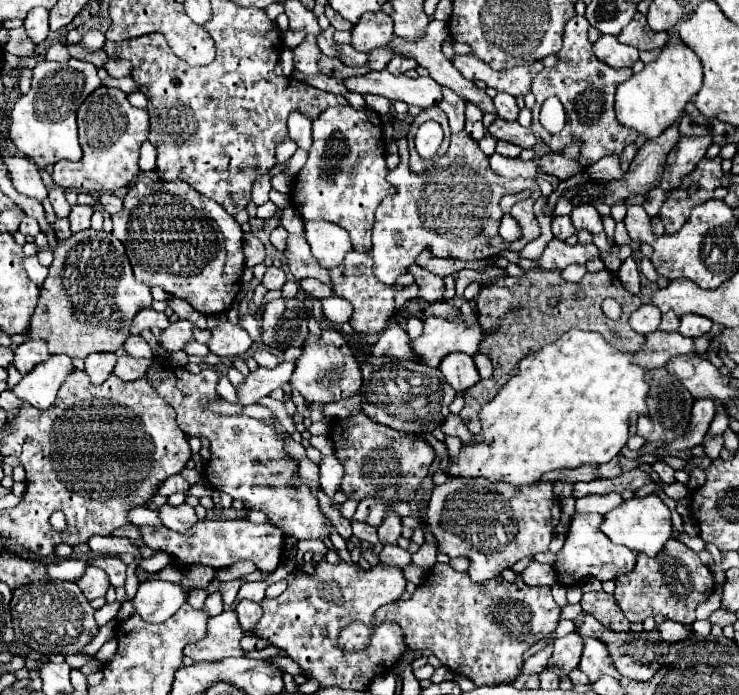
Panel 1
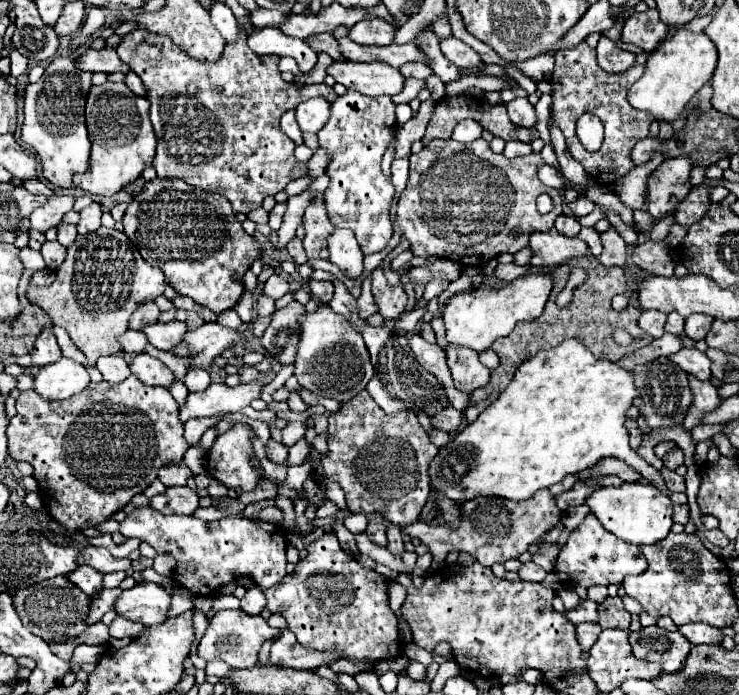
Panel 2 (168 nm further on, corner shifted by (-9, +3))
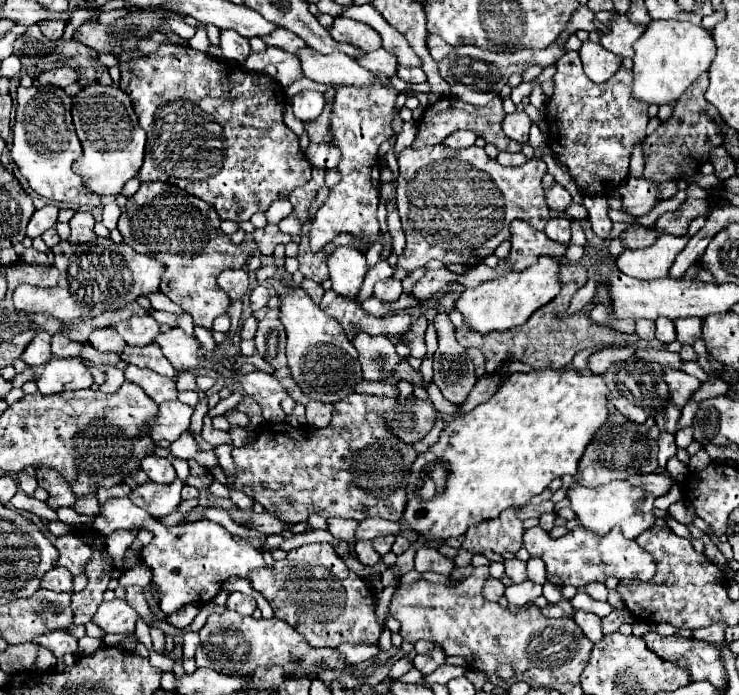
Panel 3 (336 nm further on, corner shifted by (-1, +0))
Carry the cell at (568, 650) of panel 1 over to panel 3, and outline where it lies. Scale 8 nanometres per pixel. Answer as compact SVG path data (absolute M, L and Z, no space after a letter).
M577 611L573 619L575 619L575 623L581 627L583 635L585 635L591 643L597 643L597 641L603 637L603 633L601 633L601 619L599 619L597 615Z

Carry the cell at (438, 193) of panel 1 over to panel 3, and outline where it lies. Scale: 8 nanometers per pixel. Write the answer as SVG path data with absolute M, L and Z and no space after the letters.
M439 143L435 147L423 149L407 147L399 153L397 161L397 211L401 217L403 233L407 237L407 245L403 255L399 255L397 267L405 271L423 267L431 259L439 259L445 265L461 263L465 267L475 267L483 263L483 259L491 255L501 243L511 239L509 227L513 219L527 221L537 231L543 231L545 223L551 219L551 211L545 201L545 191L541 187L541 177L547 173L543 159L529 159L521 167L501 167L497 159L487 157L487 153L477 145L457 151Z

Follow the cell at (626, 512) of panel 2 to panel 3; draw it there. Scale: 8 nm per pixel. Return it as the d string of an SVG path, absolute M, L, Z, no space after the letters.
M611 481L595 489L571 485L567 497L571 501L569 507L575 511L577 519L587 529L595 529L599 535L607 535L613 527L619 527L627 539L637 539L641 533L645 533L655 525L655 515L653 515L655 497L637 487L627 485L627 481Z

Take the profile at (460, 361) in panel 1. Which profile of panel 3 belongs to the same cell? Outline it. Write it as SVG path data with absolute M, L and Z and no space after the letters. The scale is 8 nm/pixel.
M439 313L433 323L439 335L439 349L433 355L433 383L441 389L447 401L459 405L477 383L475 367L467 357L465 347L457 343L455 327L449 317Z

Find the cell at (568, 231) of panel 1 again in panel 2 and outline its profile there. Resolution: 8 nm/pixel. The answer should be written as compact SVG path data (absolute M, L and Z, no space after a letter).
M561 214L561 216L555 220L555 228L557 228L561 234L565 234L565 236L577 236L579 230L581 230L577 218L565 216L565 214Z

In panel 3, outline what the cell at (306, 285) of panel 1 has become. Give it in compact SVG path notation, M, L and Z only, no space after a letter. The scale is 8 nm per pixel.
M305 279L305 281L301 283L301 289L313 299L313 303L317 303L317 305L321 303L321 297L323 297L325 291L323 291L323 287L321 287L319 283L315 283L315 281L311 281L311 279Z

